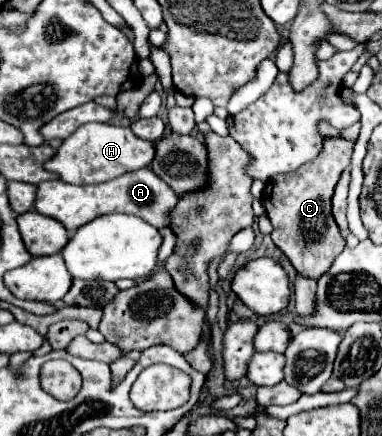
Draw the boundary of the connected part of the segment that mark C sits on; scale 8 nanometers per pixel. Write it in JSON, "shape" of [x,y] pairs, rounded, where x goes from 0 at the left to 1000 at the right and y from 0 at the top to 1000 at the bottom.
{"shape":[[[869,314],[853,319],[848,328],[864,328],[864,351],[859,346],[838,351],[817,374],[796,374],[796,383],[785,383],[770,397],[717,401],[686,443],[686,470],[696,452],[717,475],[696,479],[696,493],[717,516],[717,530],[707,539],[717,562],[759,594],[759,603],[785,631],[822,640],[832,640],[848,622],[859,622],[869,594],[880,594],[880,585],[906,562],[869,498],[864,452],[895,392],[916,378],[927,342],[927,328],[901,314]]]}

